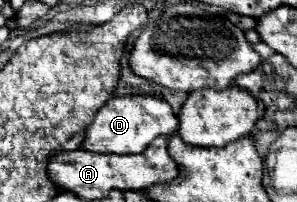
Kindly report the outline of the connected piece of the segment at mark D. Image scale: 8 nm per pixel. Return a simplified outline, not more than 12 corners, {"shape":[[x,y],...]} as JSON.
{"shape":[[154,96],[110,98],[84,150],[136,154],[178,118]]}

